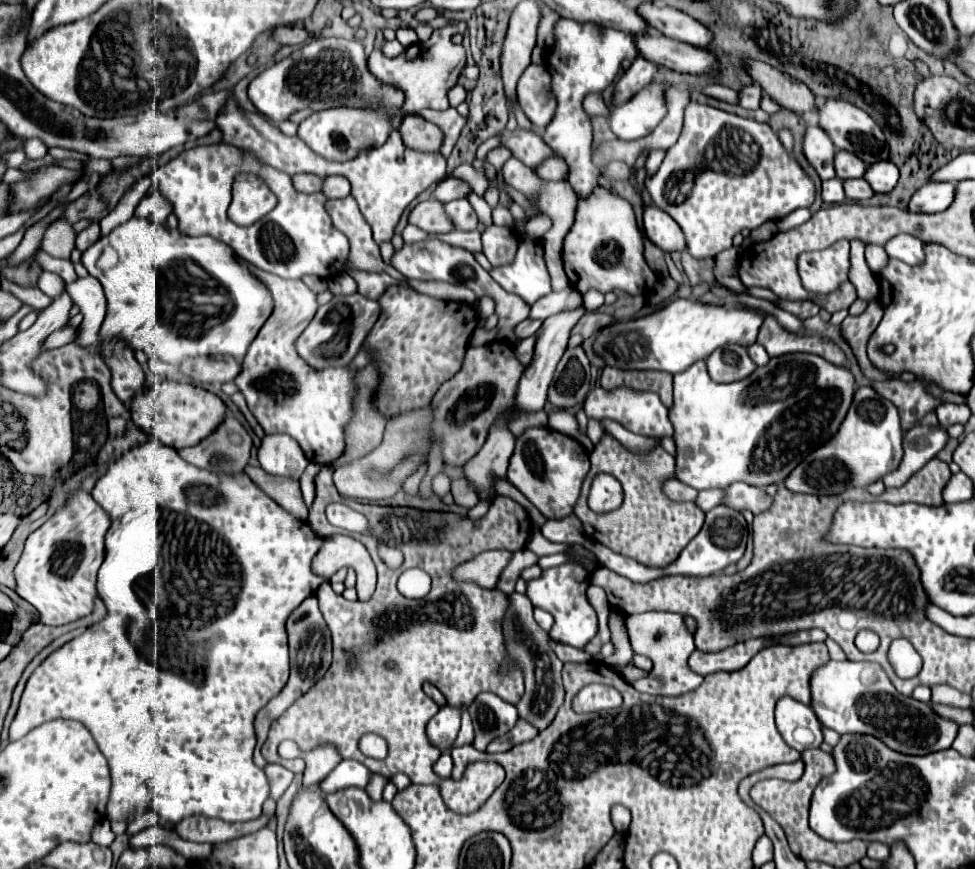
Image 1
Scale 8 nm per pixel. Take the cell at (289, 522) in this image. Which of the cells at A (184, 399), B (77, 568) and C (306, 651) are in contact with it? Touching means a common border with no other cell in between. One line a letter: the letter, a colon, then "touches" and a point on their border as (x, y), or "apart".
A: touches (164, 443)
B: touches (106, 529)
C: touches (288, 653)

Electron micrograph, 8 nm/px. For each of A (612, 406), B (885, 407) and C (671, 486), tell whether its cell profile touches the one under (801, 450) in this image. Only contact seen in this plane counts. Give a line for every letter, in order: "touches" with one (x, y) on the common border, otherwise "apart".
A: touches (670, 422)
B: touches (825, 442)
C: touches (686, 484)

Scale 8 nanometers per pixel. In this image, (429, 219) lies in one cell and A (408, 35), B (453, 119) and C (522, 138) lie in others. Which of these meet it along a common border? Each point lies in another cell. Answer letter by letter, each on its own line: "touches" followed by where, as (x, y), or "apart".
A: apart
B: apart
C: apart

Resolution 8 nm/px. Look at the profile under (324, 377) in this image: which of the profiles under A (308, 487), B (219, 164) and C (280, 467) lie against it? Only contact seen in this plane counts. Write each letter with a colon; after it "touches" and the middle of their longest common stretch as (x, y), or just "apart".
A: touches (316, 463)
B: touches (272, 273)
C: touches (295, 439)

